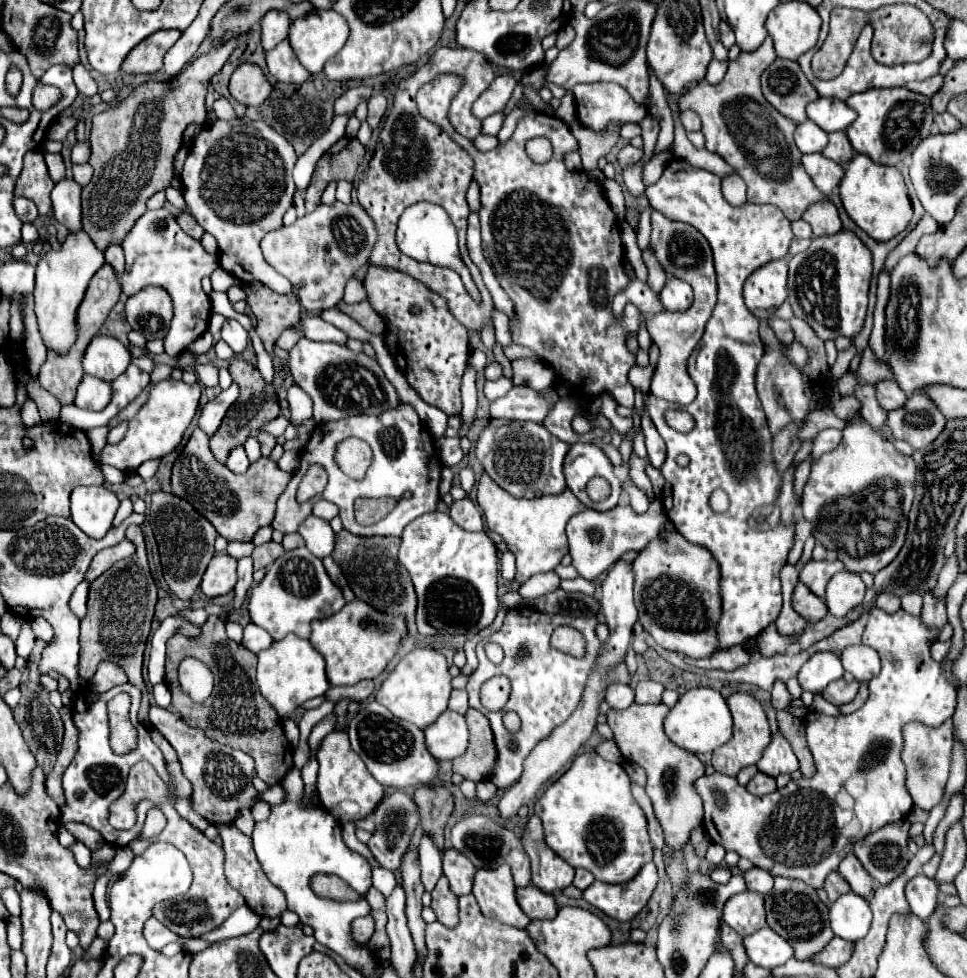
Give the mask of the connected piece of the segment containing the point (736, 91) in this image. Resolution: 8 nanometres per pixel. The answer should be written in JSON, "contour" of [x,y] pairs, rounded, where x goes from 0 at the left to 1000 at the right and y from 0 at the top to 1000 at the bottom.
{"contour":[[[793,38],[791,44],[781,54],[766,54],[760,62],[754,62],[752,77],[746,85],[735,87],[731,83],[725,83],[721,89],[713,91],[706,99],[702,99],[702,109],[717,111],[723,116],[725,126],[727,126],[725,134],[729,138],[729,152],[748,161],[768,181],[768,185],[772,187],[772,206],[775,208],[804,210],[812,218],[814,224],[822,226],[822,224],[828,224],[830,216],[837,210],[853,206],[855,201],[851,197],[847,197],[847,193],[843,193],[843,189],[835,181],[830,169],[826,169],[828,156],[820,144],[820,134],[824,128],[820,124],[814,124],[814,120],[810,122],[810,118],[806,118],[806,113],[801,113],[787,95],[787,75],[801,60],[804,60],[804,56],[799,50],[799,42],[797,42],[797,38]]]}

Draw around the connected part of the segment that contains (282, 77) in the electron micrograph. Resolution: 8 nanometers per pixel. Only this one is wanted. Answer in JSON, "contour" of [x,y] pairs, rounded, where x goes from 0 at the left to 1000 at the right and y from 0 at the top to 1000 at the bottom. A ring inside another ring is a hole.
{"contour":[[[291,42],[284,50],[276,54],[276,71],[278,75],[291,85],[305,85],[311,87],[320,81],[317,71],[313,71],[299,48],[299,42]]]}

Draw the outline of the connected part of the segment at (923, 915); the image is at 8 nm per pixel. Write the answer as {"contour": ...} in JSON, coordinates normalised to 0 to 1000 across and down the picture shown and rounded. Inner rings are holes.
{"contour":[[[946,895],[936,907],[936,917],[938,917],[938,923],[944,931],[944,936],[948,936],[950,940],[957,942],[969,927],[971,909],[965,899],[961,899],[957,895]]]}

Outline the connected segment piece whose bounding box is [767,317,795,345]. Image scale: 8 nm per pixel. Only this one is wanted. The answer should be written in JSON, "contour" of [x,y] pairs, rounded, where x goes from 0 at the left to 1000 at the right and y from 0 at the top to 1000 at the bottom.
{"contour":[[[799,324],[799,326],[795,326],[793,330],[795,330],[795,334],[801,338],[801,345],[804,345],[810,353],[818,353],[818,351],[820,351],[822,345],[820,345],[820,336],[818,336],[816,328],[810,328],[810,326]]]}

